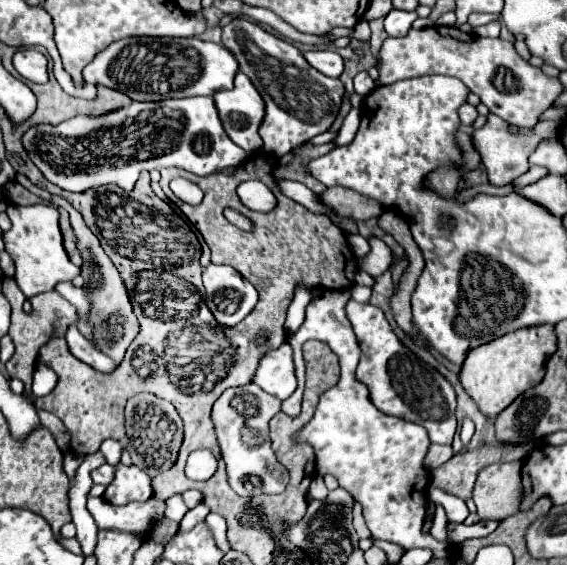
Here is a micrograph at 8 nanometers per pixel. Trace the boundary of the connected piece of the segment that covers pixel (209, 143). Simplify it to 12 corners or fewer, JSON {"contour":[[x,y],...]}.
{"contour":[[213,97],[37,125],[23,145],[67,191],[249,157]]}

